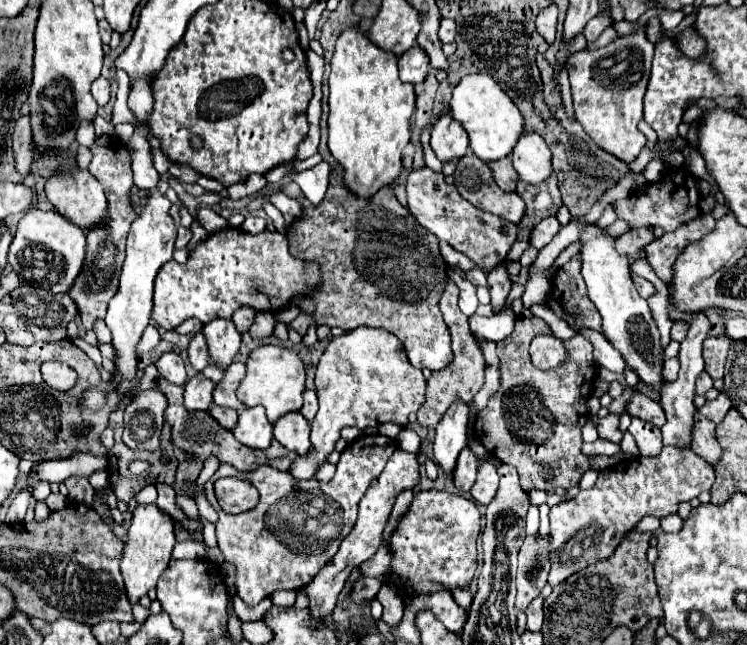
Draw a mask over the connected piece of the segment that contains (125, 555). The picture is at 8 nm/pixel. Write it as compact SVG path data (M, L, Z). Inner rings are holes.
M138 506L132 514L132 522L124 540L122 550L122 562L120 572L126 586L126 596L130 598L130 604L138 604L142 596L146 596L152 588L156 588L156 582L164 568L168 566L172 558L174 548L174 522L168 514L164 514L158 506Z

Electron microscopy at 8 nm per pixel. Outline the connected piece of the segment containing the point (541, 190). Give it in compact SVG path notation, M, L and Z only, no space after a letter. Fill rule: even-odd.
M548 178L546 182L534 186L534 184L526 184L526 182L518 182L518 190L520 198L524 198L526 202L526 214L522 218L522 222L518 222L518 242L516 242L516 248L510 250L510 254L506 256L506 262L516 262L520 260L520 248L524 244L524 236L528 236L530 228L534 224L538 224L542 218L548 218L548 216L556 216L558 208L562 206L562 194L560 194L560 188L558 188L558 182L556 178ZM516 254L516 256L512 256Z

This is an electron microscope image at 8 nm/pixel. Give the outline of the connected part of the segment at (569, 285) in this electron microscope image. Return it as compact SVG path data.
M574 256L556 272L546 302L554 314L564 318L576 332L582 328L602 330L602 318L588 298L578 256Z

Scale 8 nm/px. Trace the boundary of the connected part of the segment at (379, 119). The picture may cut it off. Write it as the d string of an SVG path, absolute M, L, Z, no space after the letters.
M348 28L336 40L336 50L332 56L330 72L330 96L328 96L328 150L344 168L344 186L354 192L358 198L372 198L380 188L394 184L402 170L402 148L410 142L410 118L414 114L414 86L424 82L428 74L426 52L416 44L406 50L400 58L374 46L366 34L356 28Z

